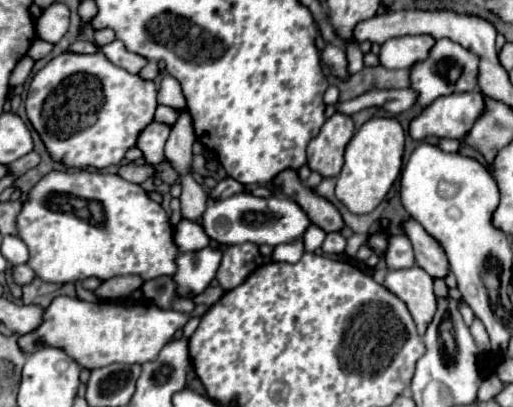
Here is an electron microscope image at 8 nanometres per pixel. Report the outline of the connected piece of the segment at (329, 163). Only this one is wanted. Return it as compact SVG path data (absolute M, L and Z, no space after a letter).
M345 113L331 115L325 125L321 127L319 135L307 147L309 167L323 177L339 175L343 167L343 153L349 145L349 139L355 135L355 123Z

